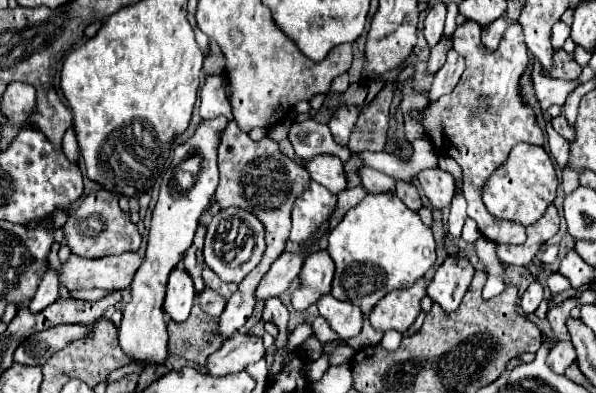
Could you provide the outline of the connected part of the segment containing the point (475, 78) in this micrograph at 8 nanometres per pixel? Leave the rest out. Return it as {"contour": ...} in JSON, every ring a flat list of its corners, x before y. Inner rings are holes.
{"contour":[[475,21,463,23,455,29,453,49,465,57,467,69,451,93,429,103,423,111,413,111,413,117,419,119,419,123,423,125,433,145,433,151,437,155,453,157,463,167,463,191,469,205,467,215,477,223,479,231,491,241,521,245,527,239,525,227,515,221,495,219,495,215,487,213,481,195,491,173,507,161,507,155,519,141,543,139,543,131,533,109,521,97,519,81,529,67,529,55,523,27,519,27,517,23,505,31,495,51,489,51,483,45,481,33,483,27]]}

